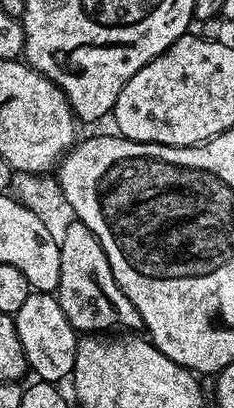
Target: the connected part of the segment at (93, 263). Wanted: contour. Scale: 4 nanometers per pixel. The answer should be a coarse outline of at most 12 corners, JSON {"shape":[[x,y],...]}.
{"shape":[[84,223],[60,234],[56,297],[79,332],[143,329]]}

